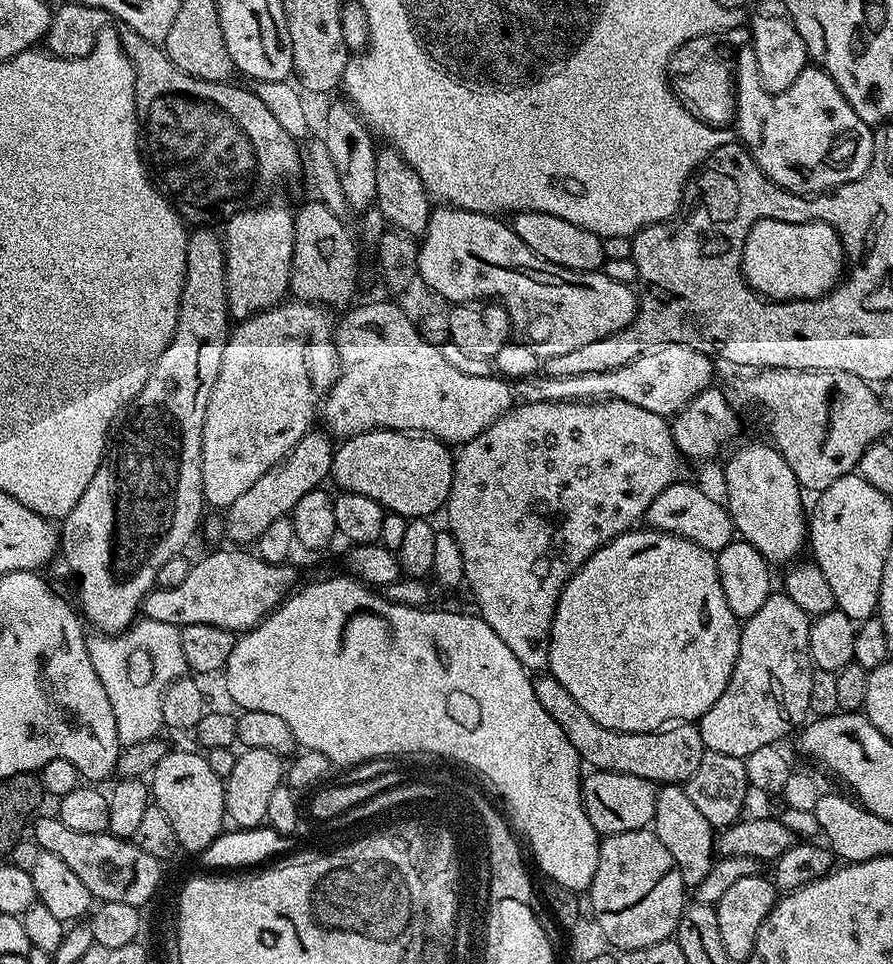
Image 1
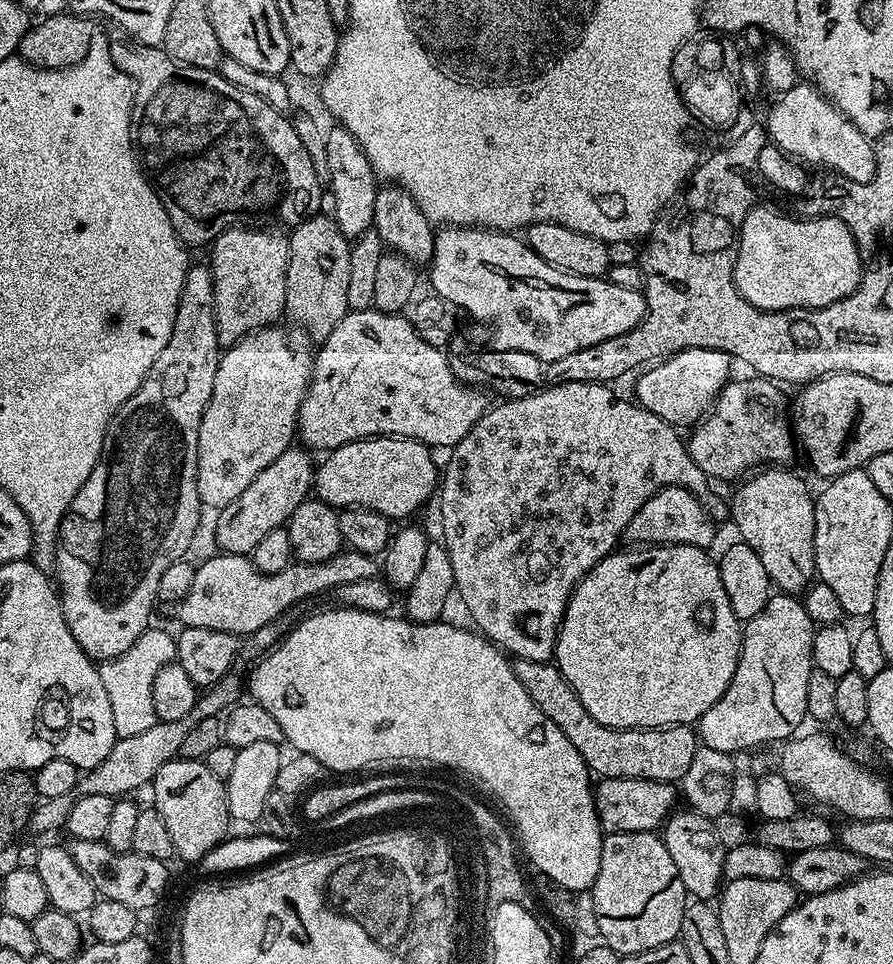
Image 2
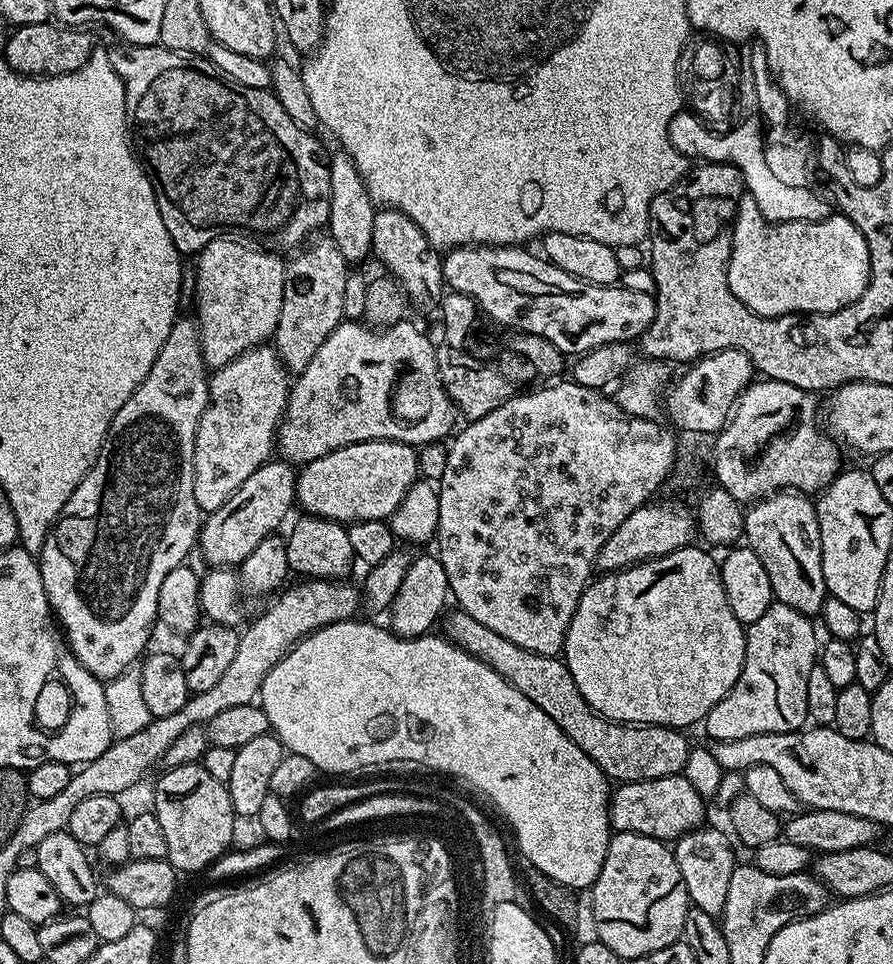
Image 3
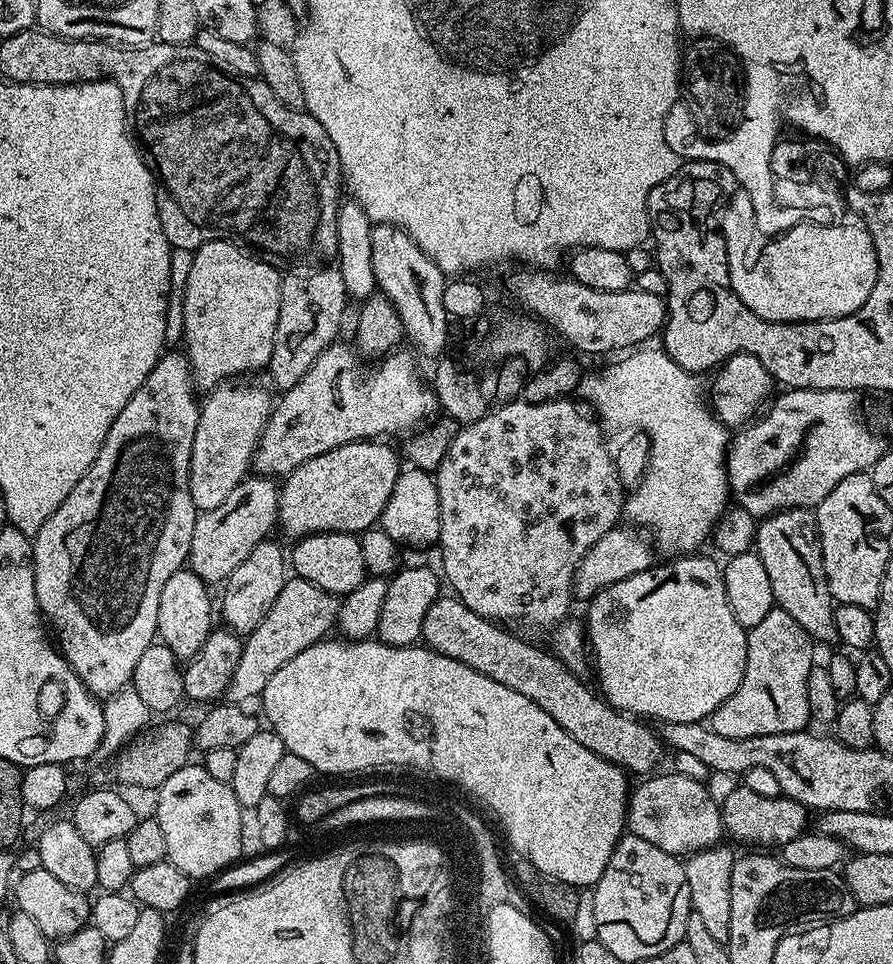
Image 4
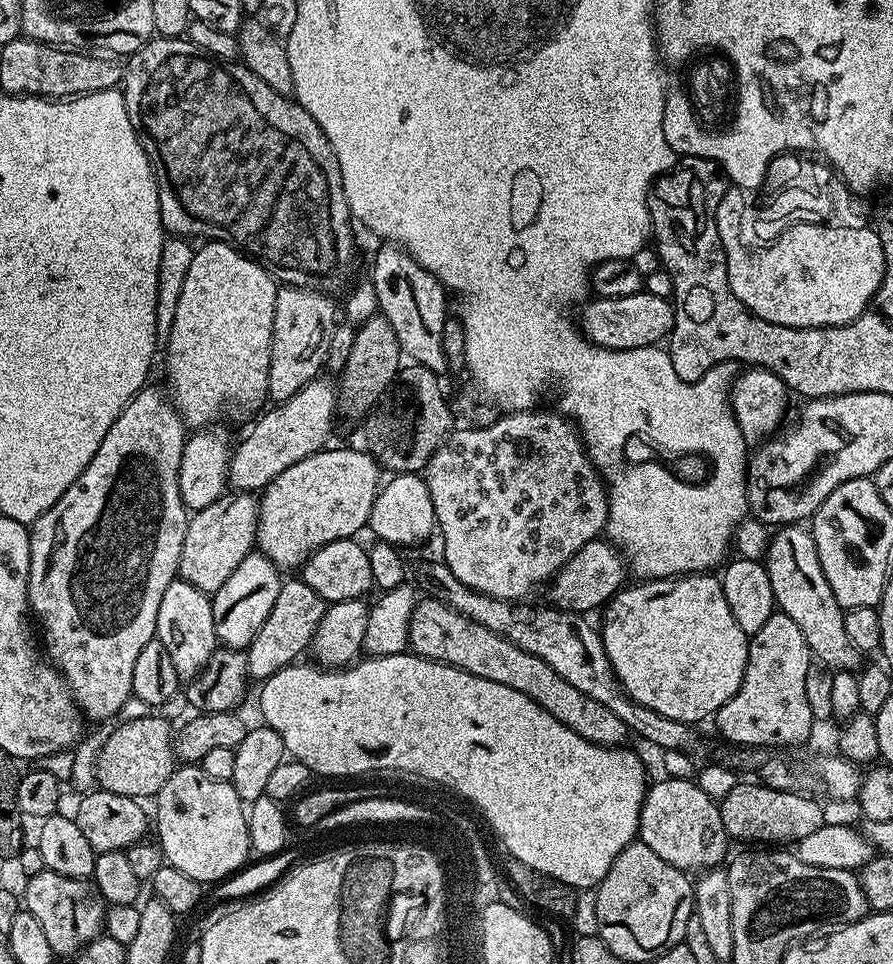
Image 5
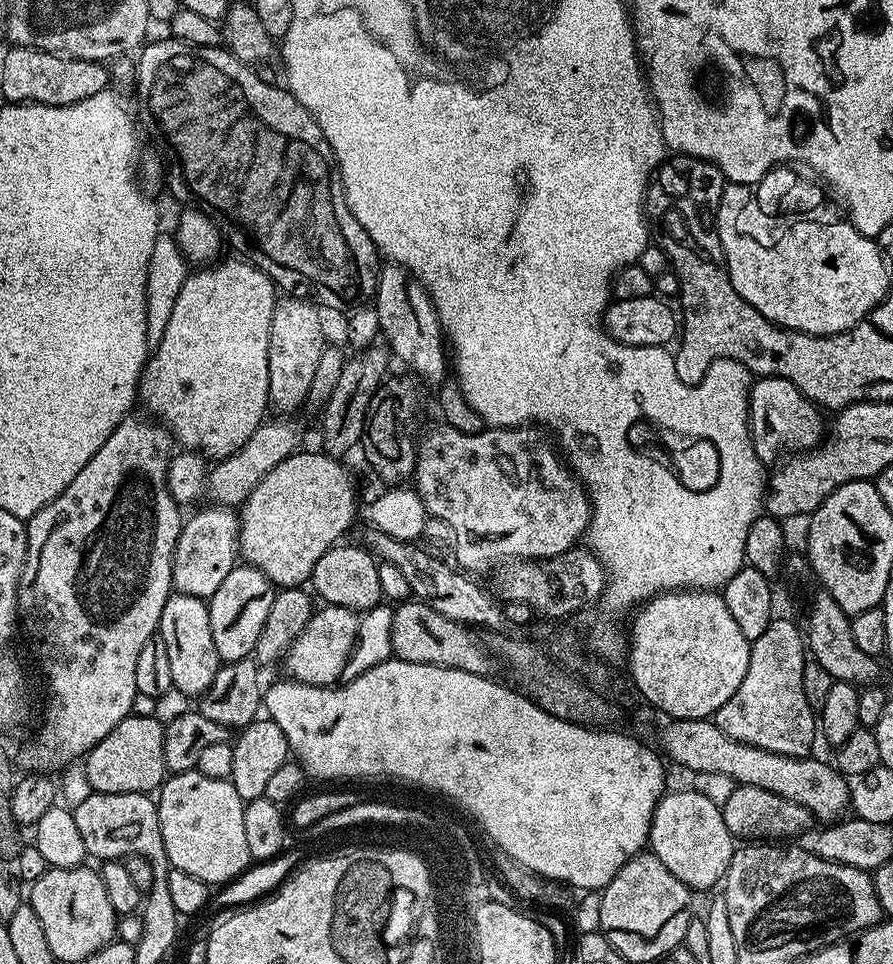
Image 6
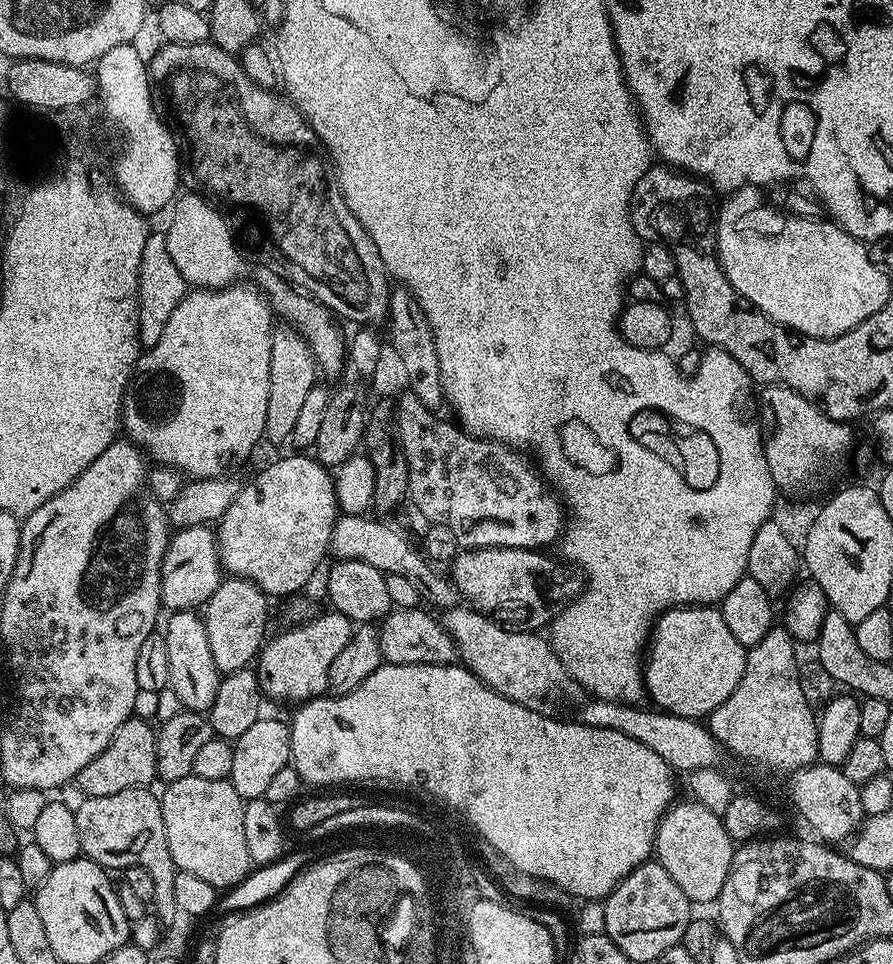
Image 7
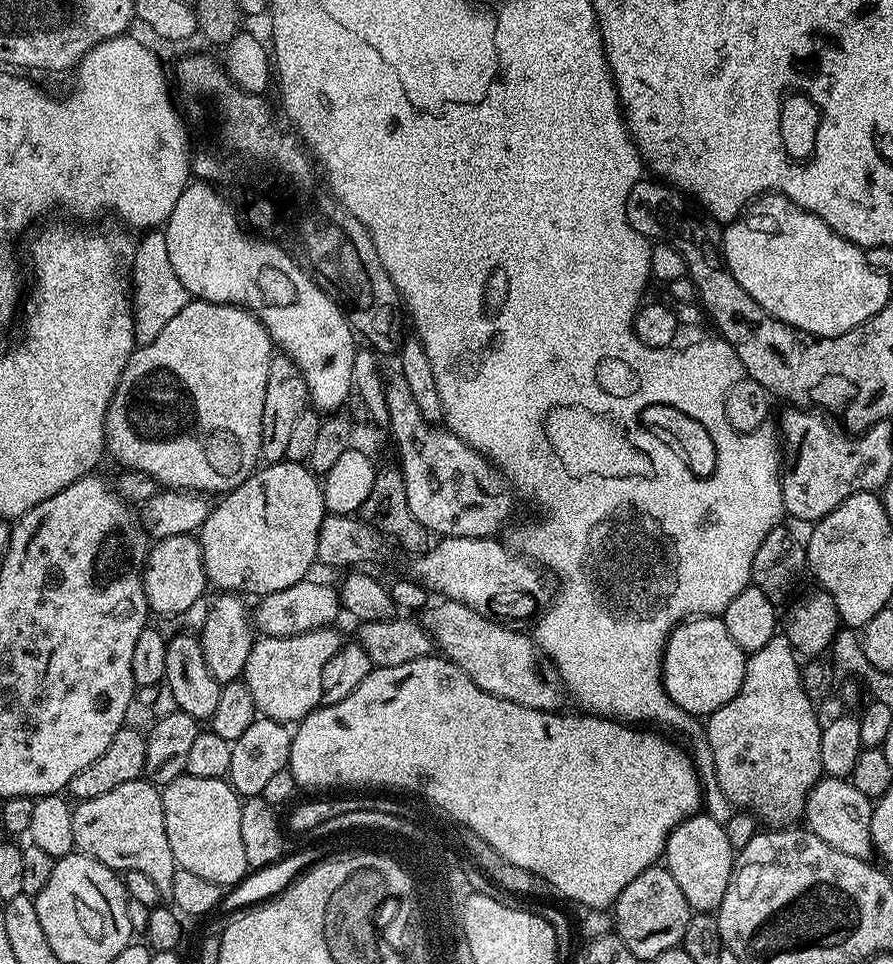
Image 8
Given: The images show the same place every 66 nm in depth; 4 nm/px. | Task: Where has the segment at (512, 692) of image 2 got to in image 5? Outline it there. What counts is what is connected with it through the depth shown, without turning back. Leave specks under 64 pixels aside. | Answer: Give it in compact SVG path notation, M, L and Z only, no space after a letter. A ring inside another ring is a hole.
M399 652L393 656L368 656L351 666L335 670L316 662L304 663L290 664L259 685L260 712L264 715L263 723L273 728L278 738L282 738L285 753L291 759L305 764L309 773L316 775L317 772L320 776L360 776L363 772L414 770L421 772L423 777L445 780L446 786L460 786L462 794L474 797L476 804L482 805L484 812L492 816L492 825L500 828L500 836L508 840L507 855L511 859L526 862L526 866L534 866L534 870L550 878L558 878L558 882L566 882L577 890L595 889L602 882L602 878L606 878L614 858L618 858L618 854L622 854L622 850L626 850L626 846L637 839L643 800L650 778L644 773L644 764L640 761L639 754L631 752L631 747L607 748L590 742L582 738L582 734L574 734L570 726L558 722L554 714L538 706L538 702L534 702L526 694L510 690L510 686L478 678L466 670L458 670L449 664L439 664L436 660L427 660L415 654Z

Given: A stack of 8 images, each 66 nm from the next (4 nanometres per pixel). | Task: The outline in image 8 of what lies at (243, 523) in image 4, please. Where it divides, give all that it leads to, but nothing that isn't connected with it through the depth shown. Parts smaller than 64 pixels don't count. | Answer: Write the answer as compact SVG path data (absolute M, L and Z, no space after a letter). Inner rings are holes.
M195 535L165 536L151 545L148 562L144 565L144 593L155 615L157 612L160 616L180 616L190 611L208 587L200 541Z

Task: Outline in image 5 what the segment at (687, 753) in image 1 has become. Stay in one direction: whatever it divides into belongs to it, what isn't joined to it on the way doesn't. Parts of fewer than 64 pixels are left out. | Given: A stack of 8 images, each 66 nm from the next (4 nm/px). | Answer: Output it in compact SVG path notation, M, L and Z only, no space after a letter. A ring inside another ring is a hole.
M435 598L427 599L417 599L414 614L410 618L408 648L415 655L466 670L478 678L486 678L502 686L510 686L510 690L526 694L538 702L538 706L554 714L558 722L570 726L574 734L582 734L582 738L590 742L607 748L629 743L628 727L622 718L618 718L618 714L614 714L614 710L606 710L602 702L594 702L594 698L586 698L582 690L574 690L574 686L570 686L570 682L566 682L566 678L562 678L562 674L555 672L551 666L546 666L542 658L514 646L514 642L494 634L494 630L486 630L486 626L480 626L450 605Z

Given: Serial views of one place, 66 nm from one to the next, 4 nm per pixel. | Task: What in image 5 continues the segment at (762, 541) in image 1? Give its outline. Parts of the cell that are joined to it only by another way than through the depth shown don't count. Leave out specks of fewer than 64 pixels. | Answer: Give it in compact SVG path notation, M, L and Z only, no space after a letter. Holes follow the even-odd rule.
M800 524L777 527L771 533L762 563L770 574L770 590L774 590L777 609L794 618L813 657L829 670L856 672L862 664L862 653L846 635L846 610L838 598L834 598L834 590L830 590L830 582L826 582L826 574L822 574L822 562L818 562L818 550L811 531Z

